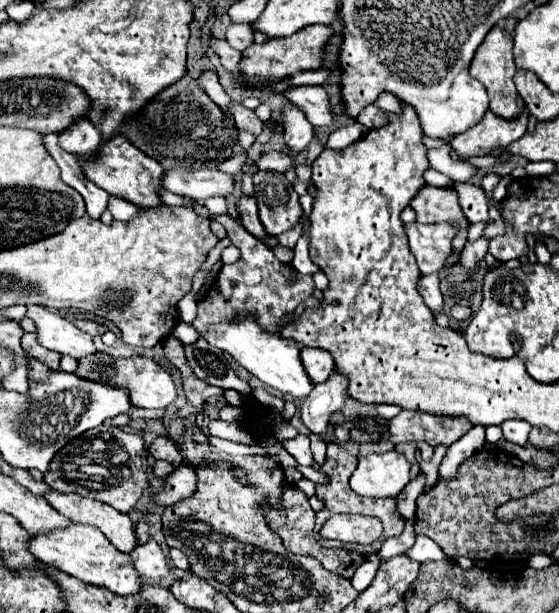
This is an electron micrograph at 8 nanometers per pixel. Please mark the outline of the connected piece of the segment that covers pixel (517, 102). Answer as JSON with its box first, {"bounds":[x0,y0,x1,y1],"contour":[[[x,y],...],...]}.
{"bounds":[469,26,525,120],"contour":[[[495,26],[487,34],[487,38],[483,40],[481,48],[477,48],[477,52],[471,60],[471,66],[469,66],[469,74],[473,78],[477,78],[487,88],[489,102],[491,102],[491,106],[489,106],[491,112],[495,112],[495,116],[501,116],[505,120],[515,120],[515,116],[523,114],[523,110],[525,110],[523,98],[519,96],[519,92],[515,88],[515,82],[513,82],[517,68],[513,64],[511,50],[513,50],[513,38]]]}

